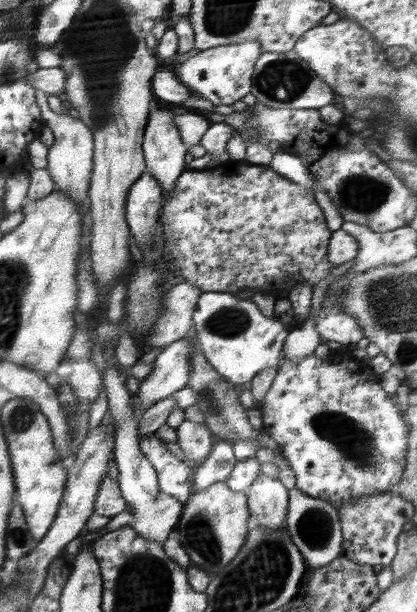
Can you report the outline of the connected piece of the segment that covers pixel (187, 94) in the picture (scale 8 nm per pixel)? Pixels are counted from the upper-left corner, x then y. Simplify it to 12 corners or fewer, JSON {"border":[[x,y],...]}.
{"border":[[158,71],[154,94],[162,104],[181,107],[196,96],[175,72]]}

